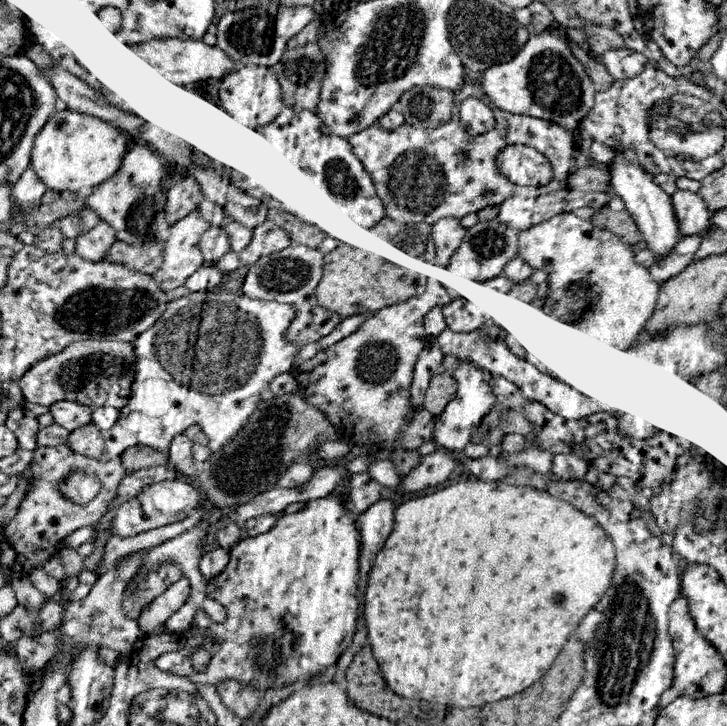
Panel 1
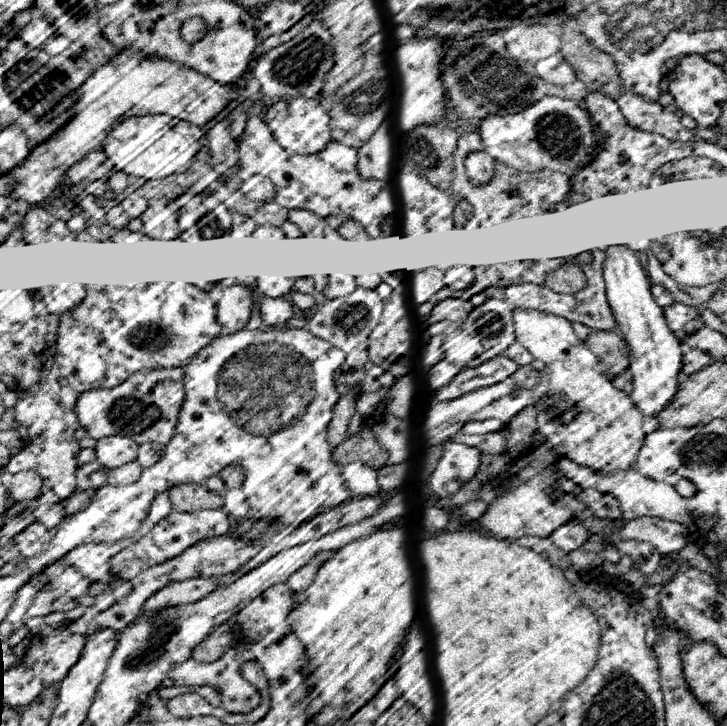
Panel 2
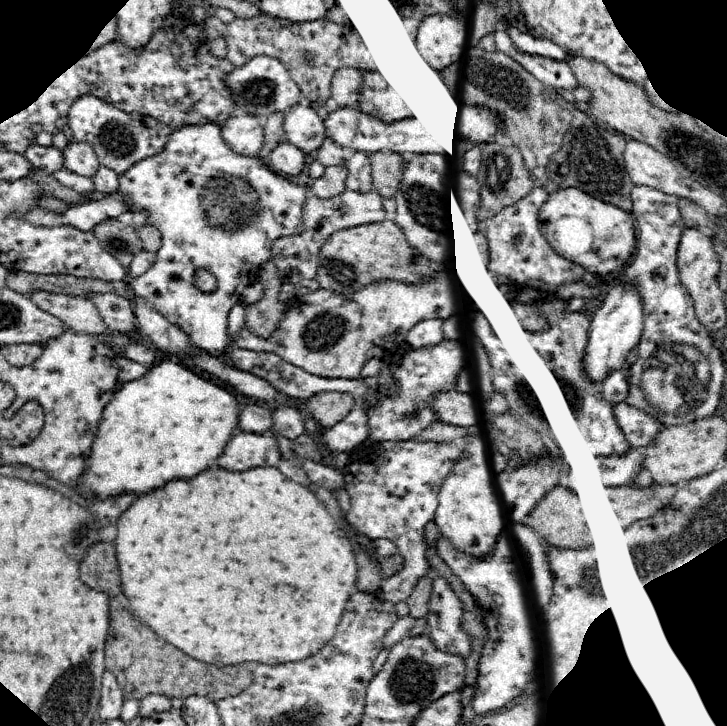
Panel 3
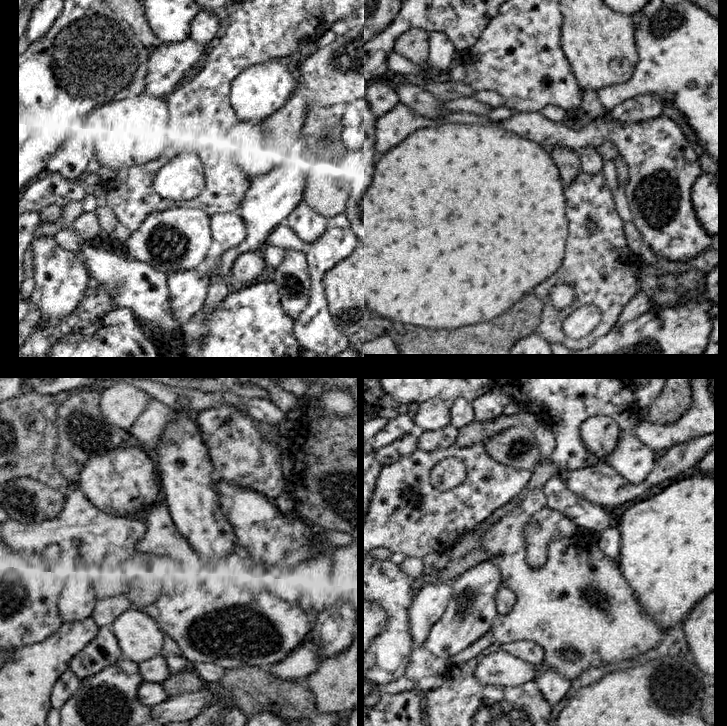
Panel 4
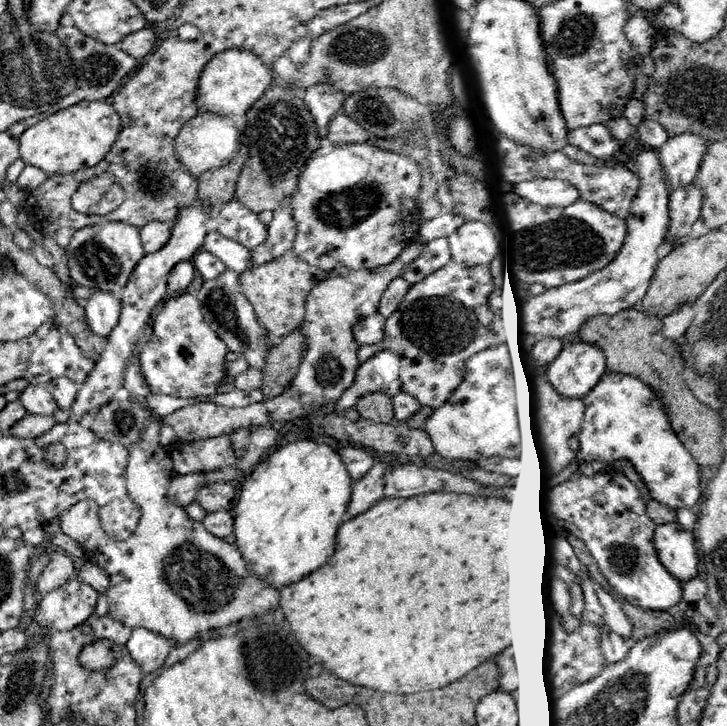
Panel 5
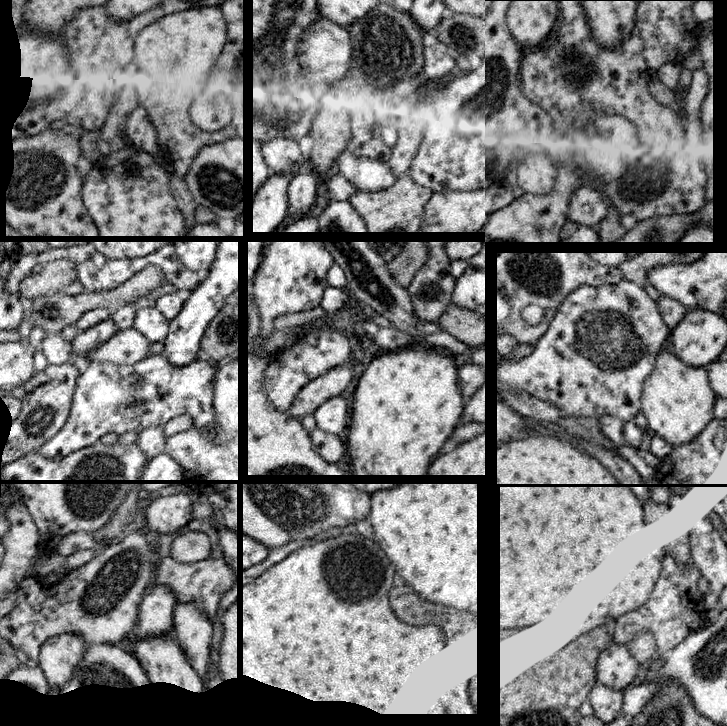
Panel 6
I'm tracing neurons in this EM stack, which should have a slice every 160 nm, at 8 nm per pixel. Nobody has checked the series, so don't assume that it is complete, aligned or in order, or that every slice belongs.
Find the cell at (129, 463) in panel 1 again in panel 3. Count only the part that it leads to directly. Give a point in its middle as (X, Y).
(116, 239)

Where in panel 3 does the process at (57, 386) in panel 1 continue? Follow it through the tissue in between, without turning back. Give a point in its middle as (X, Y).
(120, 140)

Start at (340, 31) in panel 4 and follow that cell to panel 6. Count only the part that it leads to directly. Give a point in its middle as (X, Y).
(429, 10)

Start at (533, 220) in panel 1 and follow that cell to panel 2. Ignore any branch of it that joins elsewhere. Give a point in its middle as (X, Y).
(590, 308)

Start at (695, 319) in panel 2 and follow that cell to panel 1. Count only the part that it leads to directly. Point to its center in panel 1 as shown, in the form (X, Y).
(693, 216)

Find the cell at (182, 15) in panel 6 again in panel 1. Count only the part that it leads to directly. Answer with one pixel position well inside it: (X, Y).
(72, 152)

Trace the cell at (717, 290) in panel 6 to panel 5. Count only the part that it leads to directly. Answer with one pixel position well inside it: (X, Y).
(560, 312)

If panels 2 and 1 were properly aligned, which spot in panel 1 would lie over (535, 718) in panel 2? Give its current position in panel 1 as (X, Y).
(544, 659)

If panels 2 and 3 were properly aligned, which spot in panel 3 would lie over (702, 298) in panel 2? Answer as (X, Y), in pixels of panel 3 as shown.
(643, 429)

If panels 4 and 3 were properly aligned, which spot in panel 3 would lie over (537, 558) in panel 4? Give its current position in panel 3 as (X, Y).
(68, 331)

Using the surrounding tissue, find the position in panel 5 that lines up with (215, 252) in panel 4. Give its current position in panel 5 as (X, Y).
(143, 258)

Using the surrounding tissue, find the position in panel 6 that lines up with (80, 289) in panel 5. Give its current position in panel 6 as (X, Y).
(199, 202)

